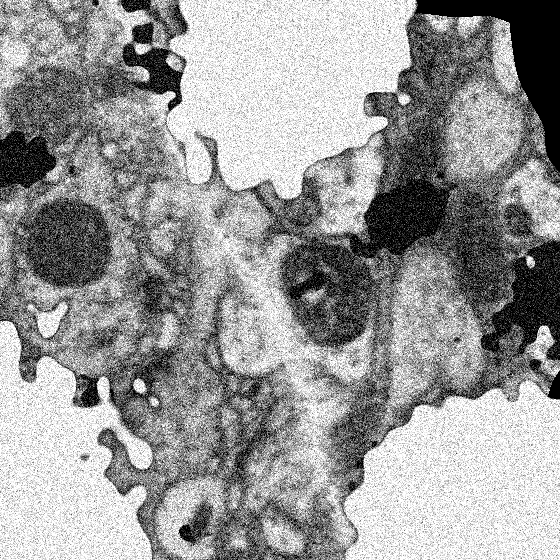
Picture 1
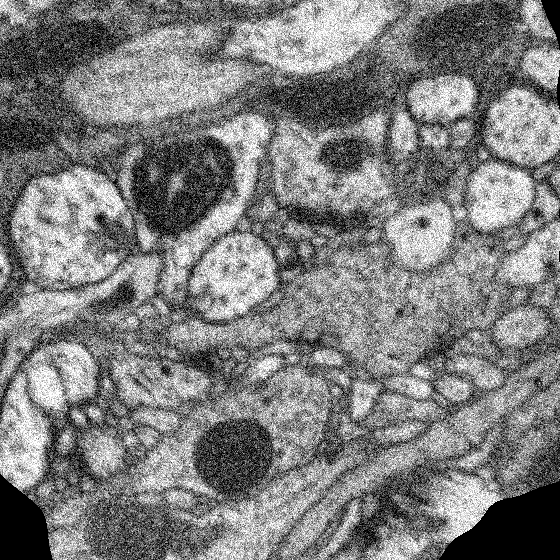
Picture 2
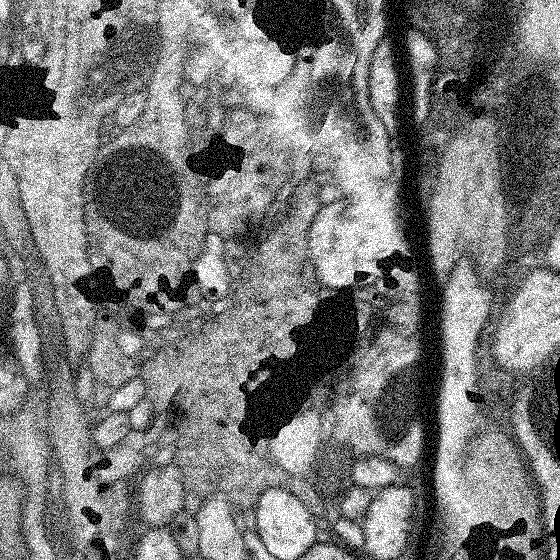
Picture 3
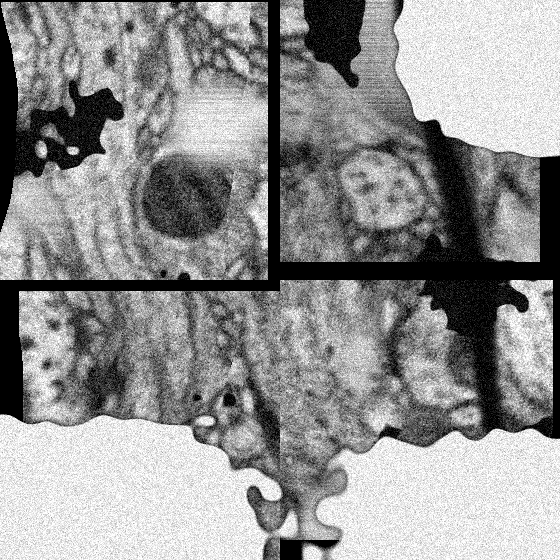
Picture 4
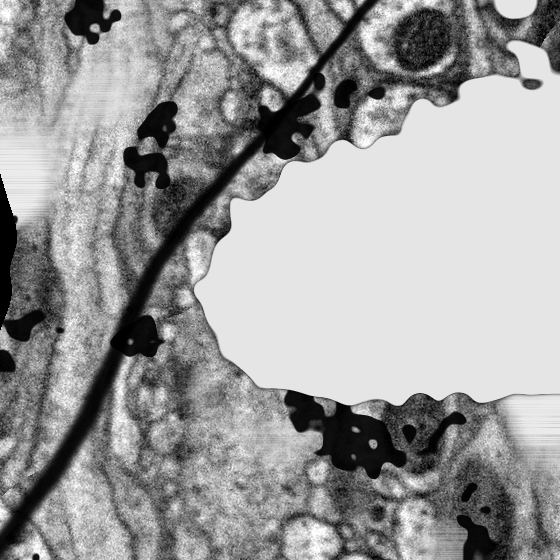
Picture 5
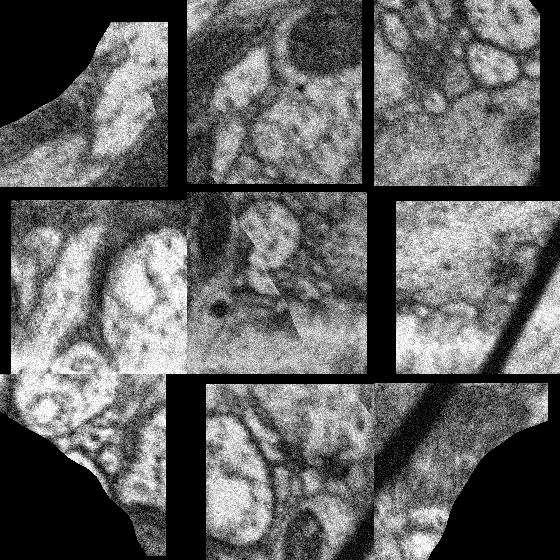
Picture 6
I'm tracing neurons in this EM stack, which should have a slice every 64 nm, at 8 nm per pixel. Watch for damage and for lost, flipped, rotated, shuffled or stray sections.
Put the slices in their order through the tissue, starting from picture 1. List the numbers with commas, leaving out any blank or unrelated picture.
1, 2, 3, 4, 5, 6

